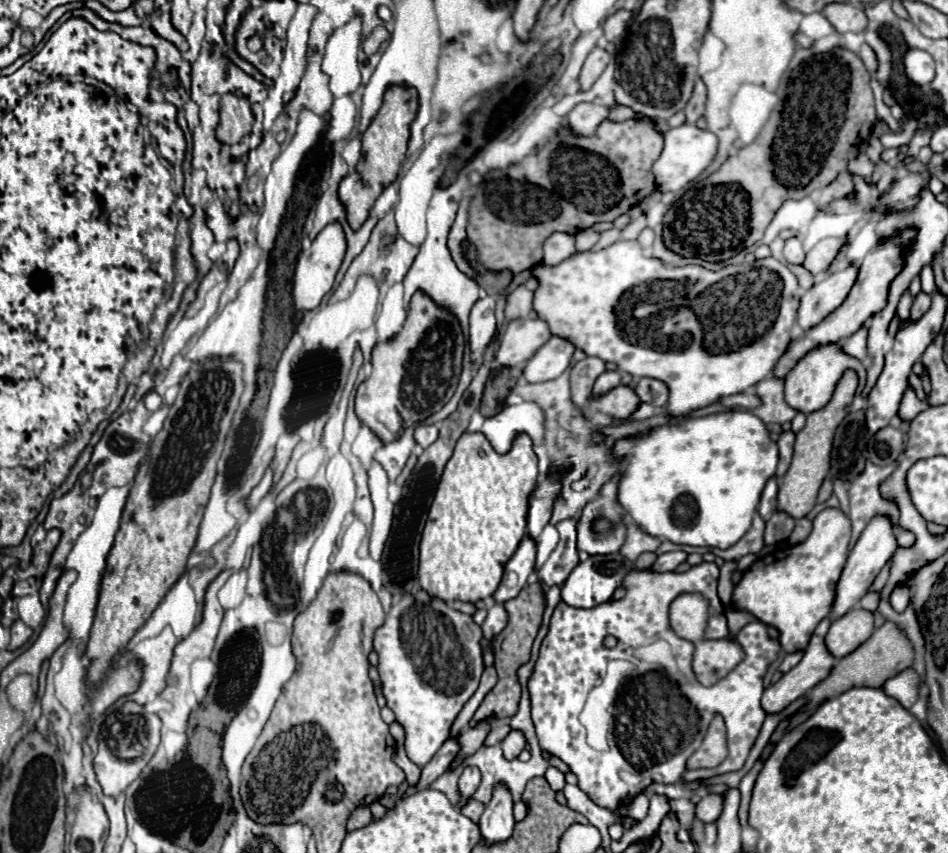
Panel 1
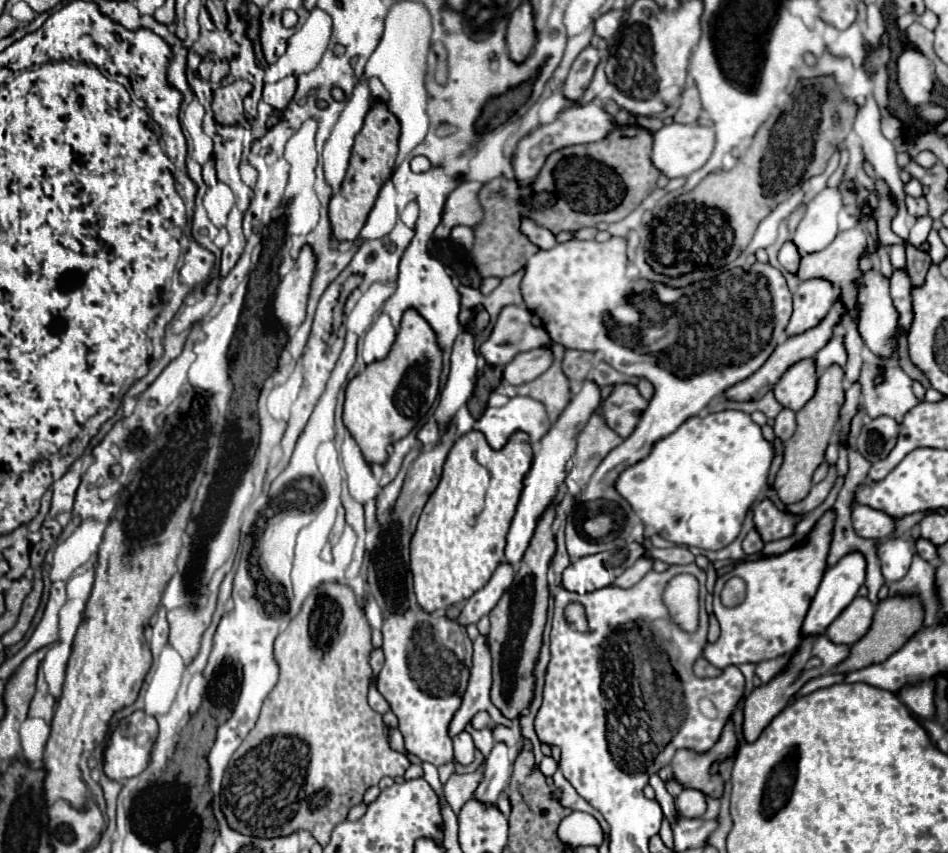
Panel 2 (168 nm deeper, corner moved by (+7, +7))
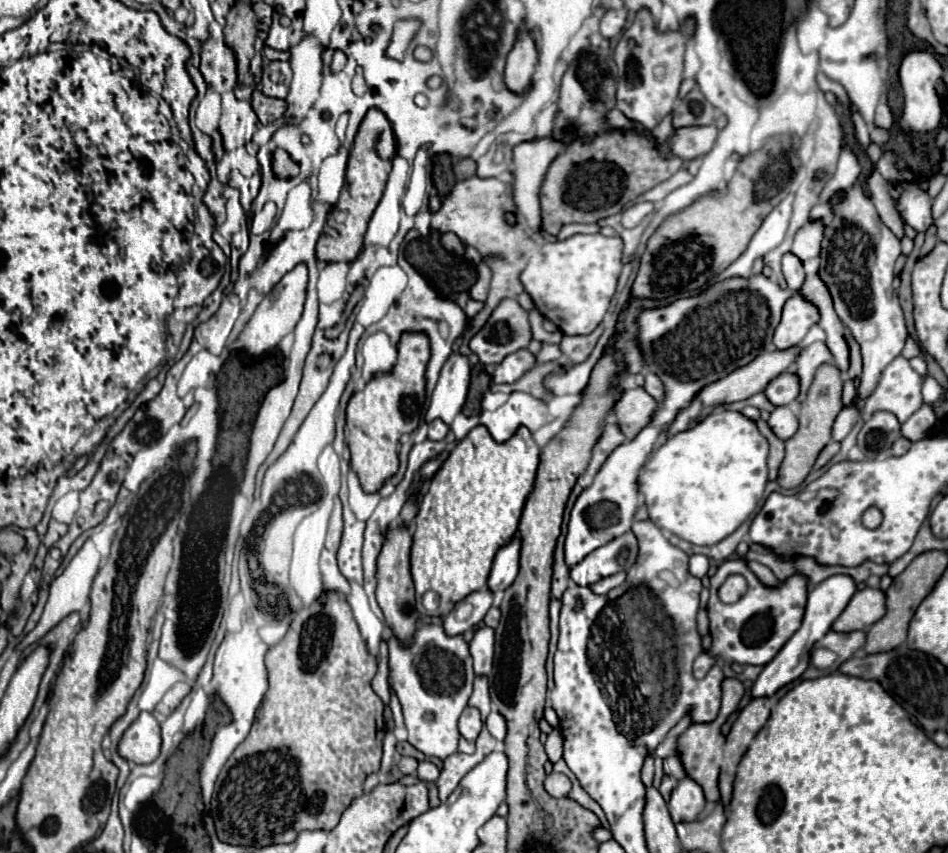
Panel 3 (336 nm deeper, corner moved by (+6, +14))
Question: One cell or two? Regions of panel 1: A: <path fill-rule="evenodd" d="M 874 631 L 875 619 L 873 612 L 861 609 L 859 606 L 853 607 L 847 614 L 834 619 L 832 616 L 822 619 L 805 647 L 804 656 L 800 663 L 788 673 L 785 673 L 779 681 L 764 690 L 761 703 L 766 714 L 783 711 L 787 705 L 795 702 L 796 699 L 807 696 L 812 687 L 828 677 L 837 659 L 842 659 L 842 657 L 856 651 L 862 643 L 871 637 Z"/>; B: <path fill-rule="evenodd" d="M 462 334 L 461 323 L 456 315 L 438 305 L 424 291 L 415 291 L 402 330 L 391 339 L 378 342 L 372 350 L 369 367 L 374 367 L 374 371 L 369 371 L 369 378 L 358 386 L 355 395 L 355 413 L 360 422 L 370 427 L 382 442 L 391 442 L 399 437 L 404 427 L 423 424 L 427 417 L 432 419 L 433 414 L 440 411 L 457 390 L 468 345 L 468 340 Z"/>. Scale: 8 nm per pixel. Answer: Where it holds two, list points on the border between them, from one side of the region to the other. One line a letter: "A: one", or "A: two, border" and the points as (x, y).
A: two, border (833, 619), (823, 640), (827, 651), (836, 660)
B: one

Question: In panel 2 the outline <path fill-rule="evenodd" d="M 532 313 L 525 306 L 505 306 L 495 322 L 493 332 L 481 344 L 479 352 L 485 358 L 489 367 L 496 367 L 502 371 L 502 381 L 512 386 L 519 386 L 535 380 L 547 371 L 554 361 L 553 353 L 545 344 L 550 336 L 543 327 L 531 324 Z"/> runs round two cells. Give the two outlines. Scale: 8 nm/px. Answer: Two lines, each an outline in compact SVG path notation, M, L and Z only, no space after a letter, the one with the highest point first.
M509 305L501 310L493 332L479 348L489 367L502 370L517 354L549 343L547 331L531 324L531 317L532 313L525 305Z
M546 347L521 352L501 370L502 381L512 386L526 384L547 371L553 361L553 353Z

